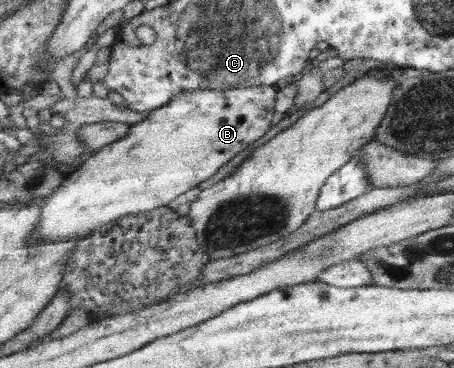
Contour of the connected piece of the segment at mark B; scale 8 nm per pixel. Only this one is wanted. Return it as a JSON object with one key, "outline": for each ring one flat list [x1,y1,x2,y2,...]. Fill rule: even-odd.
{"outline":[[255,86,239,89,230,89,227,91,221,90,197,90,194,92,180,93,173,97,170,103,163,105,152,111,144,121,136,123,130,127,128,135,124,139,119,139,110,145,100,148,93,156,90,156,82,165,71,170,63,184,52,195,43,200,44,208,40,214,40,222,32,239,40,241,40,243,64,243,64,241,74,241,74,239,84,239,88,237,93,231,98,230,100,227,107,225,107,223,115,222,130,214,138,214,144,211,150,211,158,207,167,206,172,199,176,199,178,195,186,193,188,189,198,188,199,185,212,176,218,173,220,168,232,161,236,155,244,151,251,143,258,141,260,137,264,137,268,133,268,129,272,127,274,121,274,107,276,107,276,92,278,88,274,86]]}

